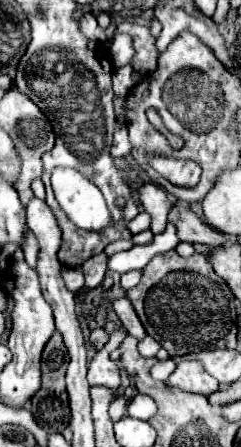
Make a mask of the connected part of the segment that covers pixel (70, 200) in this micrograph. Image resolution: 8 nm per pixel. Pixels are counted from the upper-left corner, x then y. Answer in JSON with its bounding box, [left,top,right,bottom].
[52,167,110,231]

